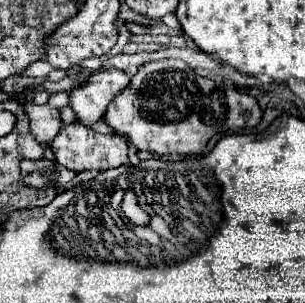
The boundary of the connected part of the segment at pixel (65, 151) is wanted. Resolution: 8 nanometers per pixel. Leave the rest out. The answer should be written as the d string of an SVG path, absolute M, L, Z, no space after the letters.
M72 123L60 129L56 139L50 143L56 163L64 165L66 169L72 169L76 173L80 171L106 171L110 167L128 165L128 143L122 135L102 135L92 131L90 127L80 127L80 123Z

